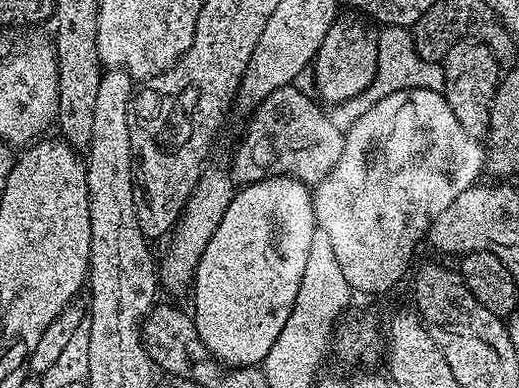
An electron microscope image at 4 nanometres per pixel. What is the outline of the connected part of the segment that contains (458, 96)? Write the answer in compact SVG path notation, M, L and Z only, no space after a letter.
M464 40L453 44L441 58L443 67L442 94L447 97L449 108L453 108L453 116L457 116L457 124L469 132L469 136L482 139L489 129L489 116L495 90L499 86L501 71L499 62L484 42Z

